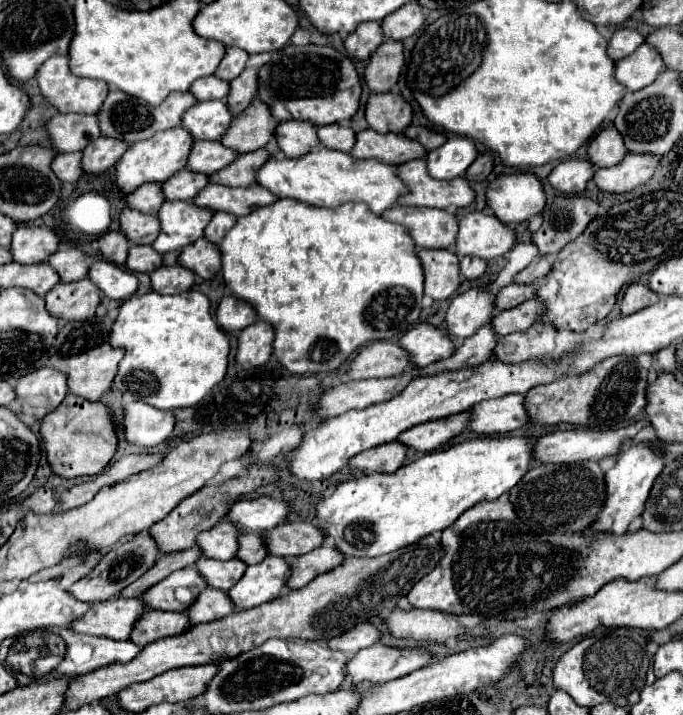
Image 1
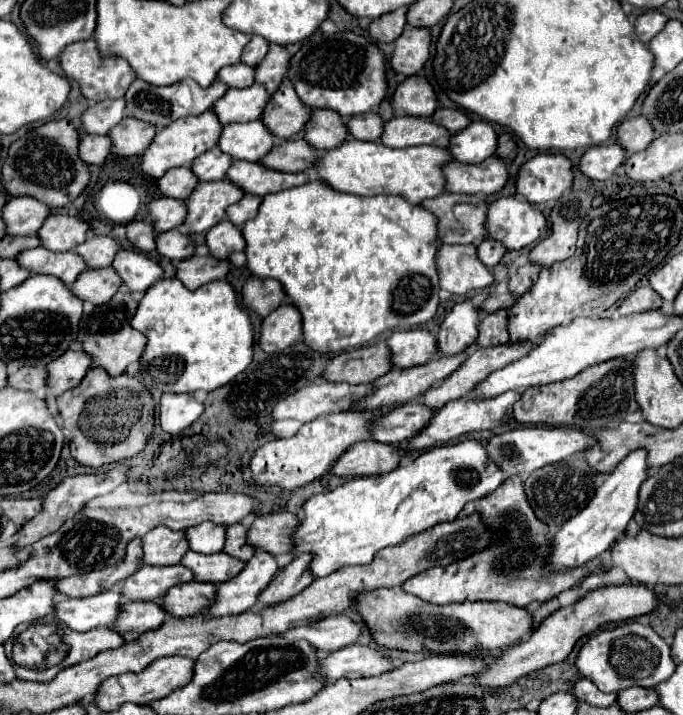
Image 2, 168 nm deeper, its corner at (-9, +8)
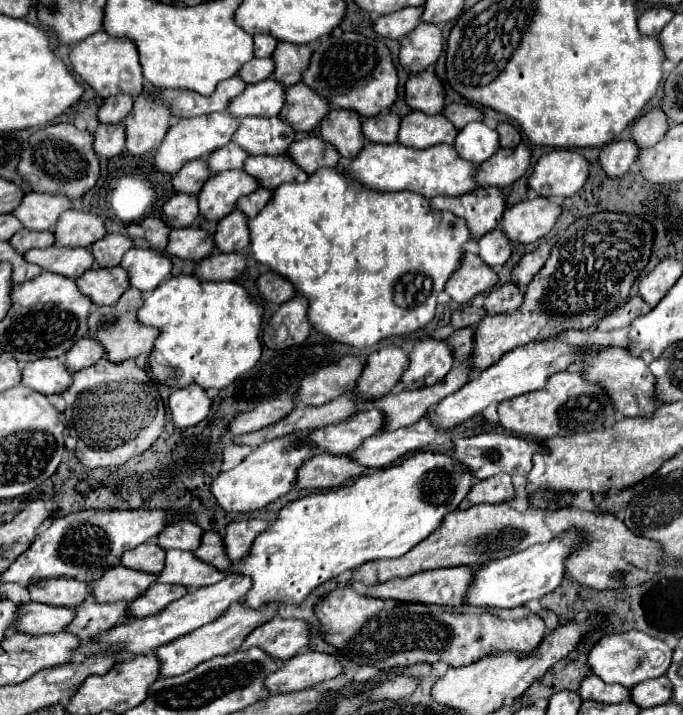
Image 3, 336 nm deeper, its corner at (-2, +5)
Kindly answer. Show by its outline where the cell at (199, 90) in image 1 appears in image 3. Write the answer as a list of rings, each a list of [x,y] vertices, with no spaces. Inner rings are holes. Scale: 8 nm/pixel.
[[[252,58],[248,64],[244,64],[244,68],[240,68],[238,78],[242,78],[246,84],[254,84],[270,78],[272,70],[274,70],[272,58]]]

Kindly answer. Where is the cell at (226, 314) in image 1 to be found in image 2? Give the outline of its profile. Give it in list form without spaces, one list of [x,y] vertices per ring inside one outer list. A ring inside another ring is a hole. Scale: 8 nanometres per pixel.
[[[249,279],[243,285],[243,303],[261,317],[267,317],[285,299],[283,285],[275,279]]]

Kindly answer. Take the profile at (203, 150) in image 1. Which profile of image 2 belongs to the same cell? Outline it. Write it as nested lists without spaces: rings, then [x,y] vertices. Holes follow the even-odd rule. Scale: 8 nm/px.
[[[263,121],[231,123],[223,127],[219,147],[233,159],[259,161],[275,145],[275,135],[263,125]]]

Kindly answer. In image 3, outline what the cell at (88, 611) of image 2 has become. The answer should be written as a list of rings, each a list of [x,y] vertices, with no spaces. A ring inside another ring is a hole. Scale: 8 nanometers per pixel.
[[[28,602],[22,606],[22,618],[14,624],[14,630],[28,634],[56,634],[62,632],[72,622],[74,614],[76,610],[68,606]]]

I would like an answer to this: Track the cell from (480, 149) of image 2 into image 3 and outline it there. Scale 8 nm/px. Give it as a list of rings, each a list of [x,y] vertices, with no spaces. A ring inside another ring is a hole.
[[[470,122],[458,132],[454,148],[460,158],[482,164],[498,150],[498,132],[484,122]]]

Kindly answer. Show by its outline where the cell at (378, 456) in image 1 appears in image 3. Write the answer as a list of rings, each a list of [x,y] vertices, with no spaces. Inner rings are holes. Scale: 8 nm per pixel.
[[[318,452],[304,466],[298,468],[298,488],[330,490],[342,486],[354,476],[364,474],[366,468],[356,464],[350,456],[332,456],[328,452]]]

